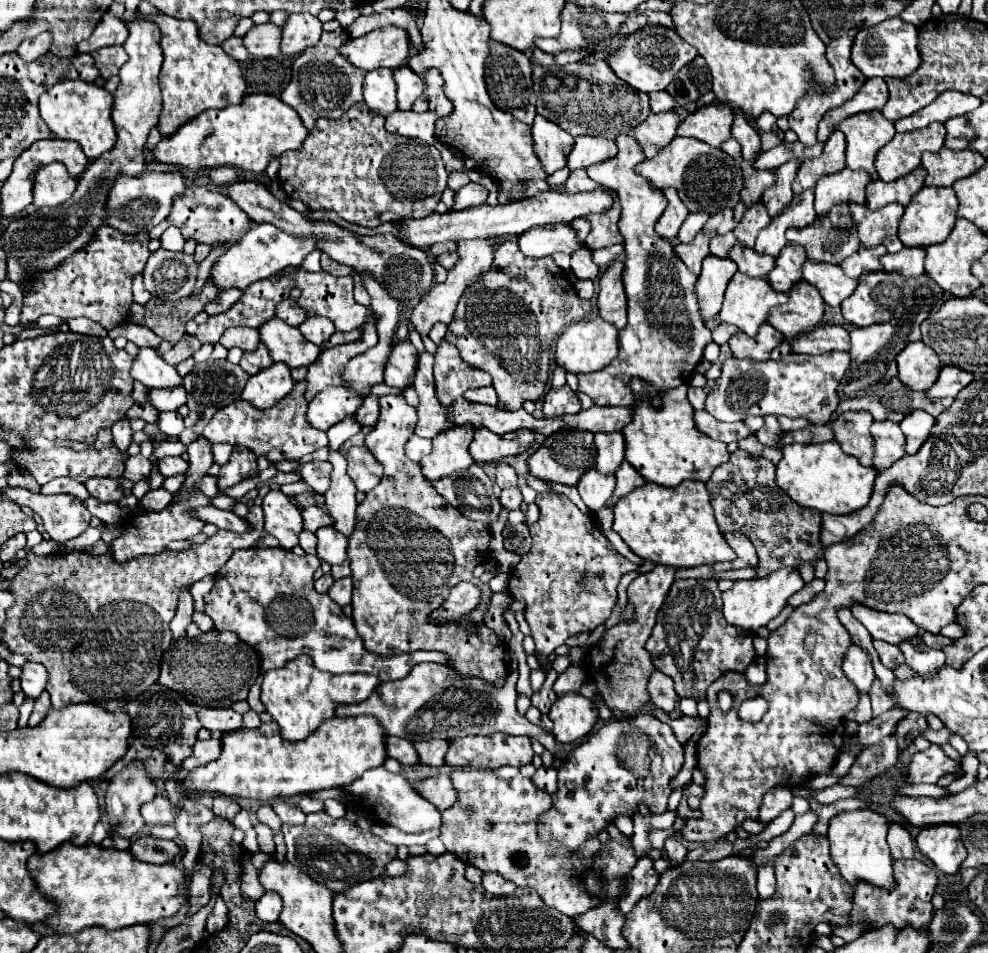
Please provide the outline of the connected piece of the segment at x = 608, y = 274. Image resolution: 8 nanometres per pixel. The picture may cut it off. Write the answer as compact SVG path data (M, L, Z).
M615 260L603 272L599 280L597 308L603 320L611 322L619 330L627 326L627 296L623 288L623 262Z

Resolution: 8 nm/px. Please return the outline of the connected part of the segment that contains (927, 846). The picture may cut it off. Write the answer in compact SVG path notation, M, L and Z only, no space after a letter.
M953 824L923 828L915 842L919 852L949 876L953 876L961 868L961 862L967 858L967 852L963 850L963 842L959 838L959 830L955 830Z

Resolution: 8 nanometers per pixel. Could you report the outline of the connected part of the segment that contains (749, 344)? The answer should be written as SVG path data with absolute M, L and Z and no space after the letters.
M763 324L757 332L757 336L747 336L743 332L737 332L731 336L729 348L735 358L751 358L757 362L769 360L769 354L773 348L777 348L783 342L783 334L779 334L773 326Z

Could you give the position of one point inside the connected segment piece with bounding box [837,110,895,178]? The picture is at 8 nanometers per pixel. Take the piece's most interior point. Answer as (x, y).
(867, 132)

